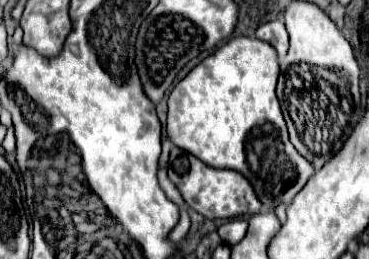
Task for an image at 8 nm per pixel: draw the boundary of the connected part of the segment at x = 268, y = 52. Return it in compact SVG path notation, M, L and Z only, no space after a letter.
M233 37L233 39L229 39L223 47L219 47L213 55L205 57L199 65L195 65L195 67L175 85L175 89L169 93L169 99L167 99L167 137L171 139L171 143L177 145L177 147L181 147L181 149L185 149L185 151L189 151L191 155L195 155L197 159L201 159L203 163L207 163L207 165L211 165L211 167L217 167L217 169L235 169L235 171L243 173L243 175L251 181L251 185L255 187L257 197L261 199L261 203L263 203L265 207L271 207L271 209L273 209L275 201L291 203L291 199L303 189L303 185L307 183L307 179L309 179L309 177L313 175L313 171L315 171L313 165L311 165L305 157L301 157L301 155L295 151L295 147L291 145L291 141L289 141L287 127L285 127L285 121L283 121L283 113L281 113L281 107L279 107L279 99L277 99L277 95L275 95L277 77L279 77L277 53L275 53L275 49L273 49L269 43L259 41L259 39L255 39L255 37Z

